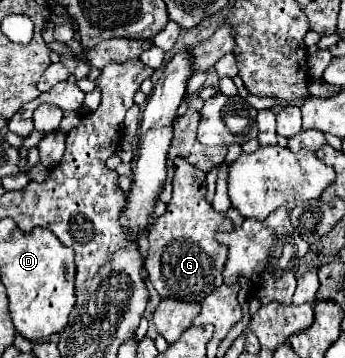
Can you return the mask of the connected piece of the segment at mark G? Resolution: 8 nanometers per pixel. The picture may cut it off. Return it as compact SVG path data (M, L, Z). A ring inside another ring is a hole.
M184 157L174 159L174 179L172 179L172 199L166 207L166 213L160 217L154 217L150 229L148 229L148 255L144 259L144 267L148 261L156 261L162 265L160 273L148 273L150 283L160 293L160 297L180 299L180 301L202 301L206 295L210 295L216 287L222 283L222 271L224 263L228 259L228 247L216 241L216 231L228 231L232 229L232 219L228 219L224 213L218 213L212 203L206 199L206 173L194 165L190 165Z

